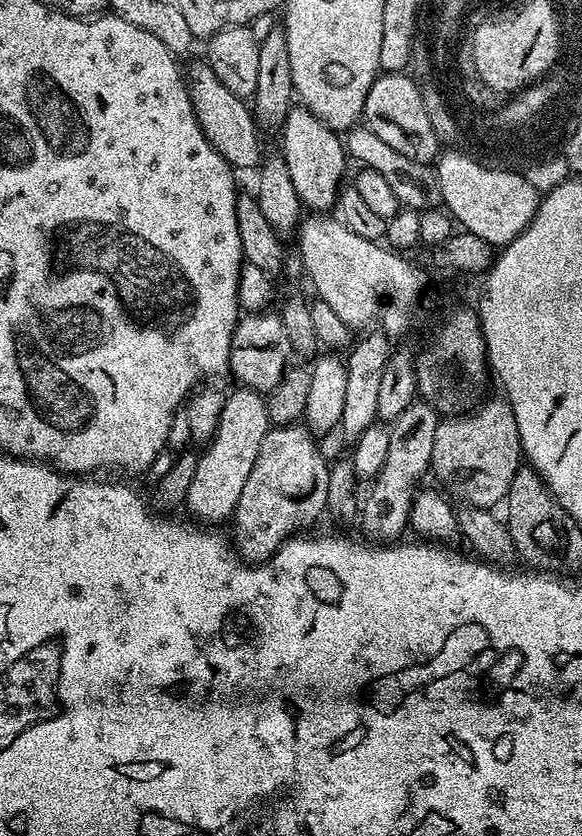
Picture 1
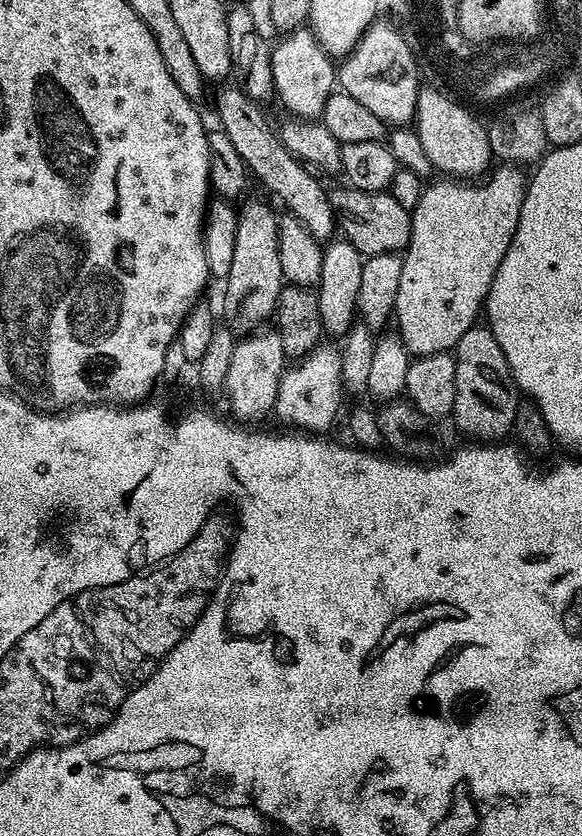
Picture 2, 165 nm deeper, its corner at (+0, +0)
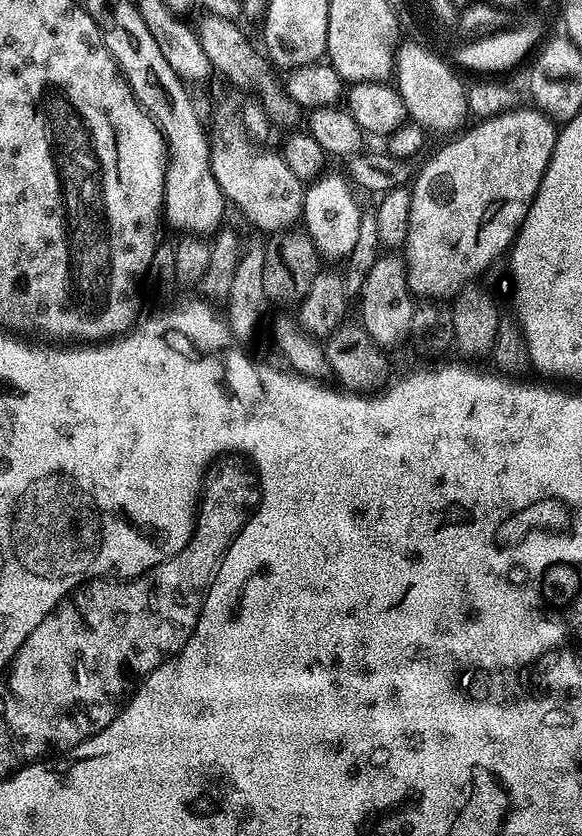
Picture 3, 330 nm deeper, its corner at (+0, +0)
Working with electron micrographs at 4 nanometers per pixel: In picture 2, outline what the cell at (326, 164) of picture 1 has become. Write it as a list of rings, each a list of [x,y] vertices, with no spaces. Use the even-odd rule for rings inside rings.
[[[301,26],[277,39],[271,51],[275,95],[292,111],[289,113],[306,120],[323,117],[326,98],[338,84],[338,68],[333,57],[316,41],[316,35]]]

